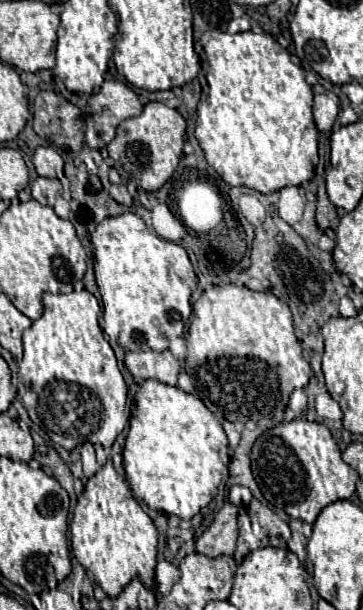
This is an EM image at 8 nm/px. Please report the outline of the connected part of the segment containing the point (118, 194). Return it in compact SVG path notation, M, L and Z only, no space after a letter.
M119 183L119 185L111 185L111 197L117 201L117 203L121 203L121 205L127 205L127 207L131 207L133 205L133 197L129 195L129 191L127 191L127 187L123 185L123 183Z

